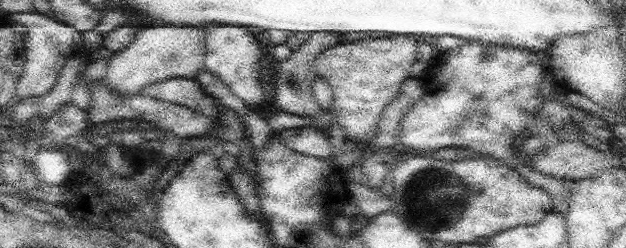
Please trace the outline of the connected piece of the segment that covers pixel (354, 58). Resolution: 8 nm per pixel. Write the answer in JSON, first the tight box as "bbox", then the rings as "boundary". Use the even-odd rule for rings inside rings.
{"bbox":[314,36,418,142],"boundary":[[[372,36],[370,40],[358,40],[352,44],[344,44],[344,46],[334,46],[324,50],[322,54],[318,54],[318,58],[314,60],[314,72],[318,78],[326,80],[326,84],[332,88],[332,106],[330,106],[330,114],[338,120],[338,124],[342,126],[346,138],[350,138],[352,142],[372,142],[376,138],[378,132],[378,122],[384,114],[384,110],[390,106],[392,100],[396,100],[400,96],[400,86],[404,84],[404,80],[408,80],[408,70],[416,60],[418,54],[418,40],[414,40],[412,36]]]}

